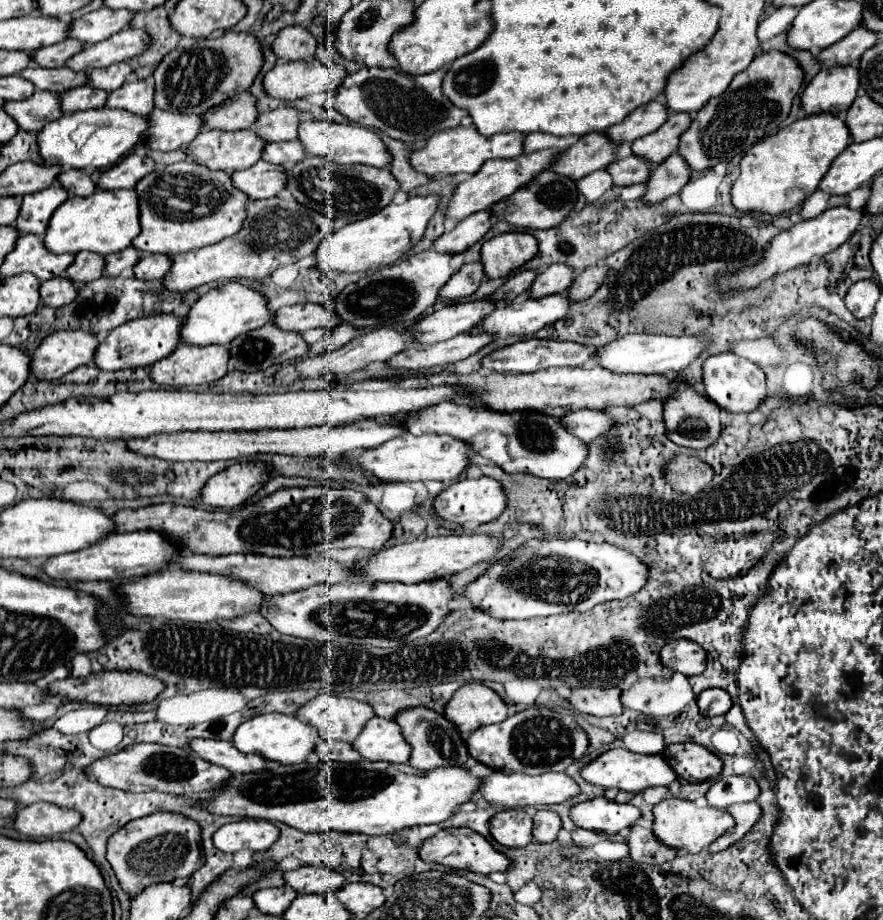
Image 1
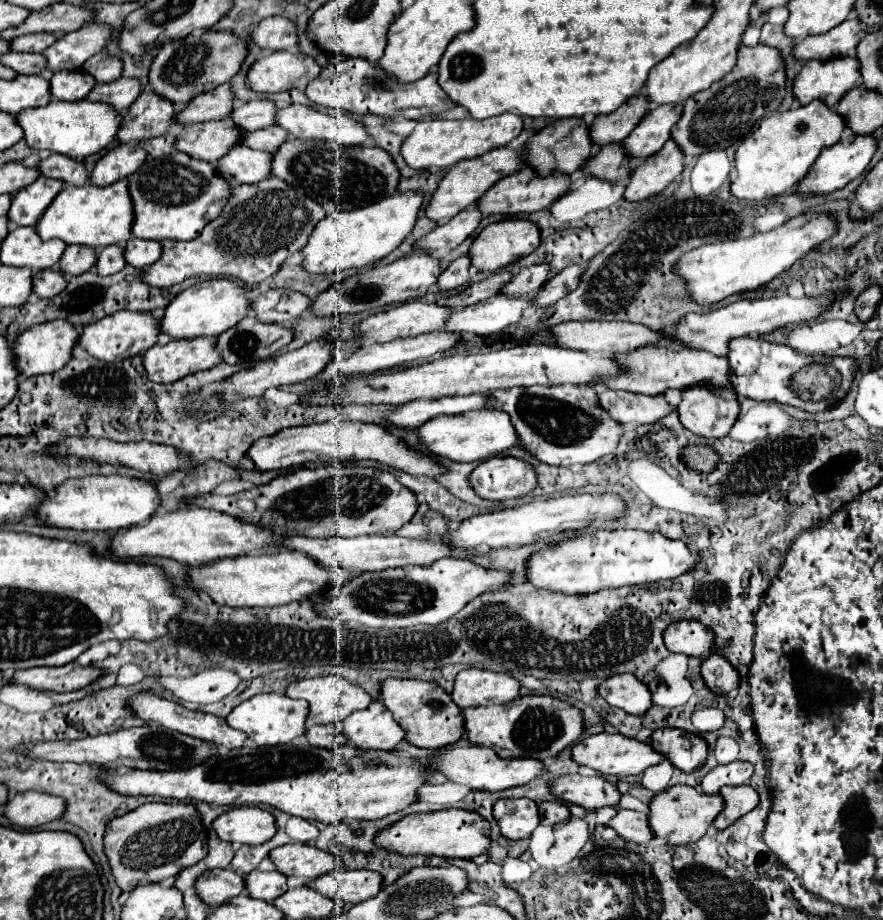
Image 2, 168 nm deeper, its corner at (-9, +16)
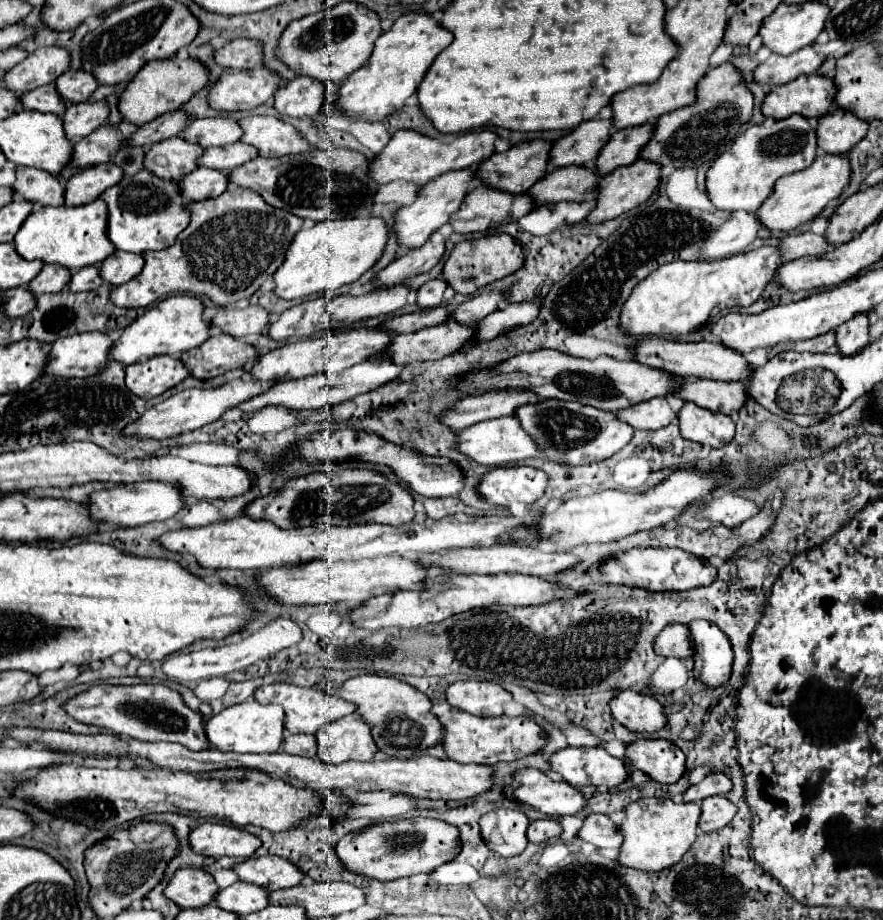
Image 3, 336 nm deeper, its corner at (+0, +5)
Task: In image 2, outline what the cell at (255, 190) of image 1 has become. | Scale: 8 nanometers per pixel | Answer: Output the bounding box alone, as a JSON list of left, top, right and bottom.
[216,144,272,184]

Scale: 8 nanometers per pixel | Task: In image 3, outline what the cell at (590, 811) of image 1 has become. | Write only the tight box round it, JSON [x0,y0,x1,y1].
[505,769,587,817]

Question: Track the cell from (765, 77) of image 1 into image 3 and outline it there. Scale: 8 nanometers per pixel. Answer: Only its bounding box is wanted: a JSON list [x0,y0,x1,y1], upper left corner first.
[641,63,753,167]

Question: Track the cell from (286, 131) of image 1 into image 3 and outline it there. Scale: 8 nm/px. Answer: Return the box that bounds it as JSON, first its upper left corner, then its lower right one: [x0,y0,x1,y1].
[183,117,243,147]

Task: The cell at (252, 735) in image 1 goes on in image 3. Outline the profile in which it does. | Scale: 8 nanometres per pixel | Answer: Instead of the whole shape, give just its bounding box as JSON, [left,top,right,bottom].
[205,699,285,753]

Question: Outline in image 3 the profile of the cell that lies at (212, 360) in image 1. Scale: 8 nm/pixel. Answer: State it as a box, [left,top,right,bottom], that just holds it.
[125,355,191,397]

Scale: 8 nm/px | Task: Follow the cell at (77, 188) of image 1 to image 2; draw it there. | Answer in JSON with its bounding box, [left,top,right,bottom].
[38,154,88,186]

